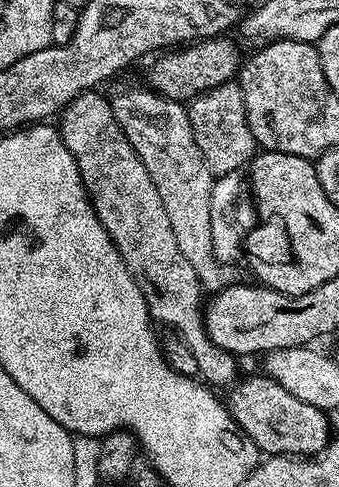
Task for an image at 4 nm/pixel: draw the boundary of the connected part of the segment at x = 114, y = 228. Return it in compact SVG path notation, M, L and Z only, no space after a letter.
M100 91L78 95L59 114L58 128L62 143L66 143L70 155L74 155L74 163L78 163L88 199L114 247L118 247L130 275L134 275L153 322L169 325L167 328L186 343L198 363L199 376L209 386L231 386L238 377L237 358L218 347L206 331L198 275L178 248L158 187L154 187L154 179L150 179L146 167L142 167L142 159L138 159L134 147L130 147L122 127L118 127L111 100Z

